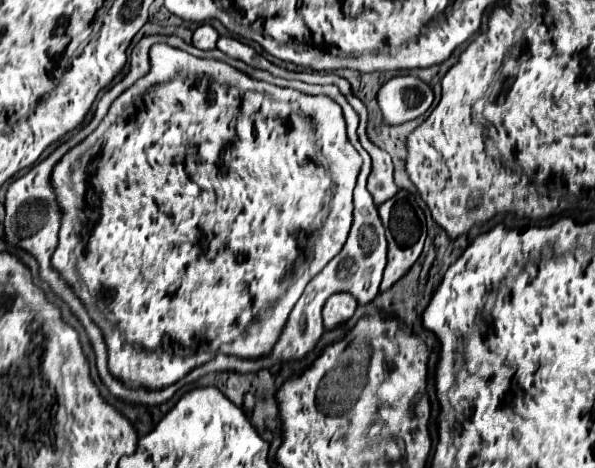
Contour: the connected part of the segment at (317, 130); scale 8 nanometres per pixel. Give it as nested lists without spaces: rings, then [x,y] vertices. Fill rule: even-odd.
[[[157,44],[157,46],[153,46],[153,50],[151,50],[151,70],[149,70],[149,74],[147,74],[145,78],[137,80],[129,90],[125,90],[125,92],[113,102],[111,110],[108,111],[98,128],[75,146],[73,150],[57,164],[57,170],[53,170],[53,186],[57,186],[57,202],[61,202],[61,206],[65,206],[65,214],[67,214],[67,216],[65,216],[65,222],[61,224],[59,246],[57,246],[55,254],[53,254],[53,266],[63,274],[63,278],[65,278],[67,282],[71,282],[71,284],[75,286],[77,294],[81,296],[81,300],[85,302],[85,306],[89,308],[91,318],[103,328],[103,332],[105,332],[105,342],[107,342],[107,348],[109,348],[109,370],[111,370],[111,374],[117,376],[117,378],[123,378],[123,382],[127,382],[129,386],[165,388],[165,386],[177,382],[181,376],[185,376],[193,366],[199,366],[199,364],[211,360],[211,358],[213,358],[215,354],[219,354],[219,352],[231,352],[231,354],[237,354],[237,356],[241,356],[241,358],[249,358],[249,356],[251,356],[251,358],[253,358],[253,356],[259,358],[261,354],[269,354],[269,350],[273,348],[273,342],[277,340],[277,334],[281,332],[281,326],[287,322],[287,316],[289,316],[289,312],[293,310],[293,306],[295,306],[295,302],[299,300],[299,296],[303,294],[307,282],[309,282],[317,272],[321,272],[321,268],[325,268],[325,264],[327,264],[333,256],[337,256],[337,254],[341,252],[341,248],[343,248],[343,244],[345,244],[345,240],[347,240],[349,226],[351,226],[351,220],[353,220],[353,216],[351,216],[351,212],[353,212],[353,188],[355,188],[355,182],[357,182],[357,174],[359,174],[359,170],[361,170],[361,162],[363,162],[363,160],[361,160],[359,152],[353,148],[353,144],[351,144],[349,138],[347,138],[345,120],[343,120],[341,108],[339,108],[339,104],[333,102],[331,98],[327,98],[327,96],[305,96],[305,94],[301,94],[301,92],[297,92],[297,90],[279,88],[279,86],[273,86],[273,84],[267,84],[267,82],[257,82],[257,80],[249,78],[247,74],[243,74],[243,72],[239,72],[239,70],[235,70],[235,68],[223,64],[223,62],[217,62],[217,60],[201,60],[201,58],[195,58],[195,56],[191,56],[191,54],[187,54],[187,52],[179,50],[179,48],[169,46],[169,44]],[[103,130],[107,130],[107,132],[103,134],[103,146],[101,146],[101,150],[93,156],[93,166],[91,166],[91,162],[89,162],[87,166],[77,166],[77,168],[75,168],[75,164],[78,164],[78,159],[97,142],[98,137],[102,136]],[[73,178],[75,178],[75,182],[77,182],[77,194],[85,194],[85,210],[83,210],[81,206],[77,206],[77,194],[75,194]],[[83,219],[87,219],[85,220],[85,230],[83,230],[83,234],[87,236],[87,244],[85,244],[85,248],[77,250],[77,256],[79,256],[79,258],[77,258],[77,256],[75,256],[75,248],[77,248],[77,244],[81,244],[81,236],[79,236],[77,232],[77,223],[83,221]],[[101,268],[103,268],[103,274],[107,276],[107,278],[105,278],[105,284],[108,284],[108,292],[101,292],[101,294],[99,294],[99,292],[91,292],[89,286],[97,286],[97,282],[101,282],[101,278],[103,278]]]

